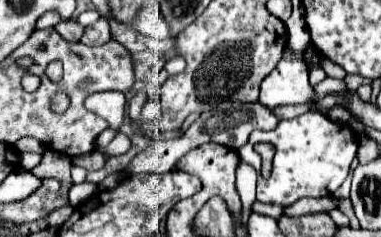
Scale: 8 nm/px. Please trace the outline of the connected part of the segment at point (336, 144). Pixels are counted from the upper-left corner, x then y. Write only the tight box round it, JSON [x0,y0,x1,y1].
[238,112,358,206]

